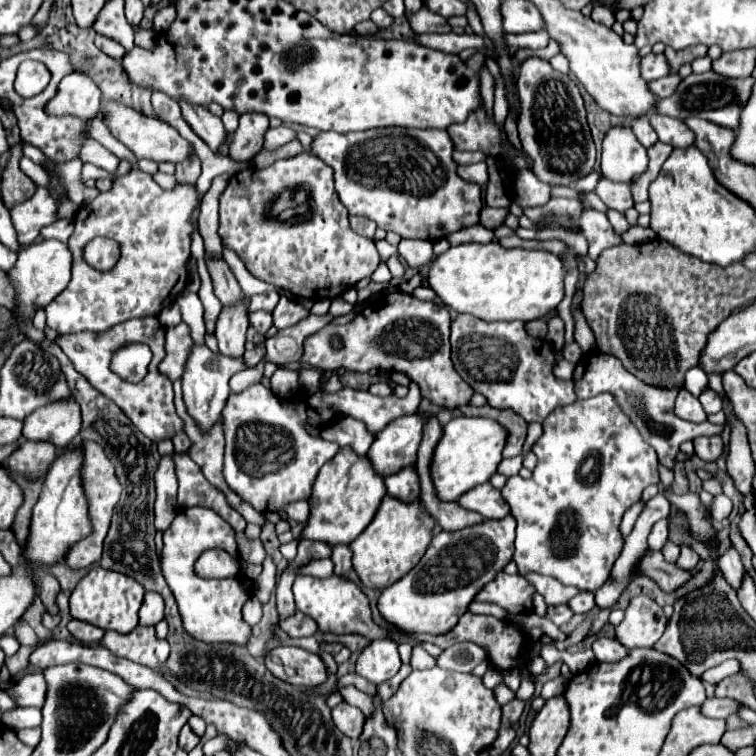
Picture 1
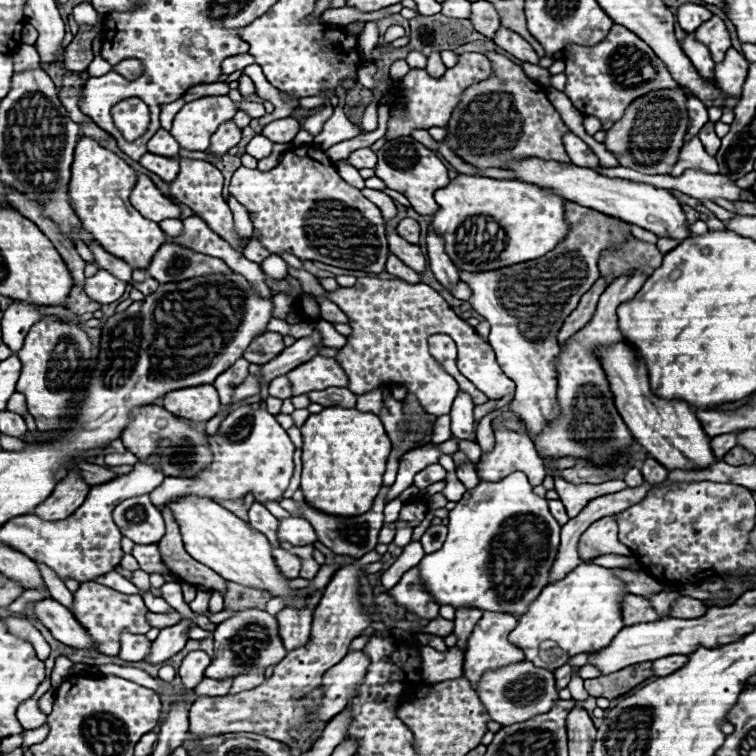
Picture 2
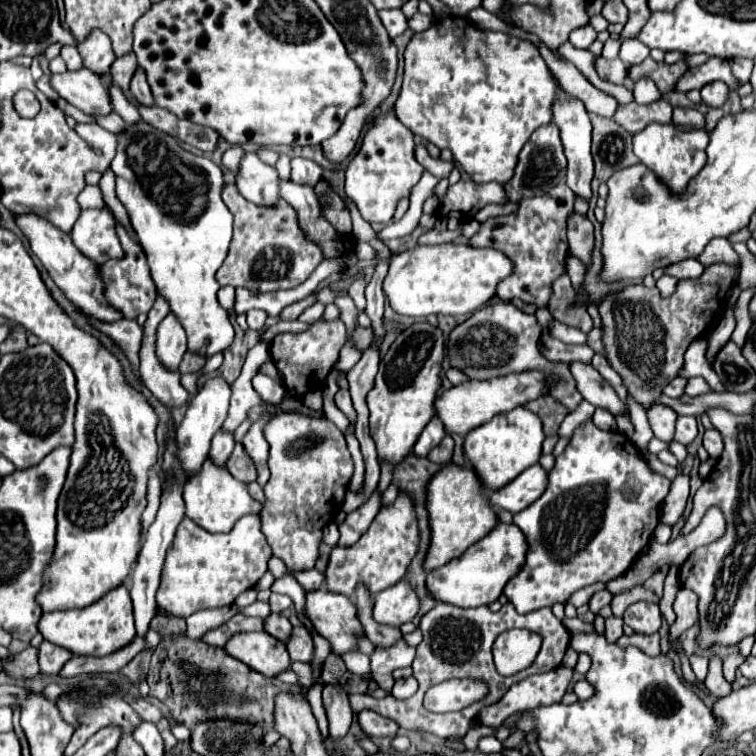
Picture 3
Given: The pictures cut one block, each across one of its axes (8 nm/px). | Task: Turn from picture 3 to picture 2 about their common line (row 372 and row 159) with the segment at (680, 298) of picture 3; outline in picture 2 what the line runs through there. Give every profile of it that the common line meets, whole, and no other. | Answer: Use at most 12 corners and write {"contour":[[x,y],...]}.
{"contour":[[680,88],[630,104],[606,132],[620,166],[670,174],[688,130]]}

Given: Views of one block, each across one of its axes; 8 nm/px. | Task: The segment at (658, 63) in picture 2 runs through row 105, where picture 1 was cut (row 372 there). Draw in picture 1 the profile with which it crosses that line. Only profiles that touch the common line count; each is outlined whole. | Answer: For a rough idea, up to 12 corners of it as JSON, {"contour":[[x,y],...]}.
{"contour":[[588,352],[572,382],[578,400],[612,394],[672,468],[682,442],[722,434],[674,414],[680,392],[650,386],[616,356]]}

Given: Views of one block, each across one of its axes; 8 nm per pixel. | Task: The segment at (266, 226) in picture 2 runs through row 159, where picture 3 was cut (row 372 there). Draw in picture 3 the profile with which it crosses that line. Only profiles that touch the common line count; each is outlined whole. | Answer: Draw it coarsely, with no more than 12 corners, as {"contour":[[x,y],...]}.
{"contour":[[342,320],[276,334],[270,354],[284,386],[324,388],[342,346],[366,352],[372,328]]}

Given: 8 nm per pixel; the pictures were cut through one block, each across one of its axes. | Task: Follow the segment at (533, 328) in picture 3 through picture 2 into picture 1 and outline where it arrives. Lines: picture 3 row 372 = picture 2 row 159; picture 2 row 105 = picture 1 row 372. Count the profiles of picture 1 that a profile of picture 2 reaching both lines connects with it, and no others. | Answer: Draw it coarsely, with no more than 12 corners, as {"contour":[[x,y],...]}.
{"contour":[[458,314],[454,368],[494,408],[542,422],[574,402],[524,322]]}

